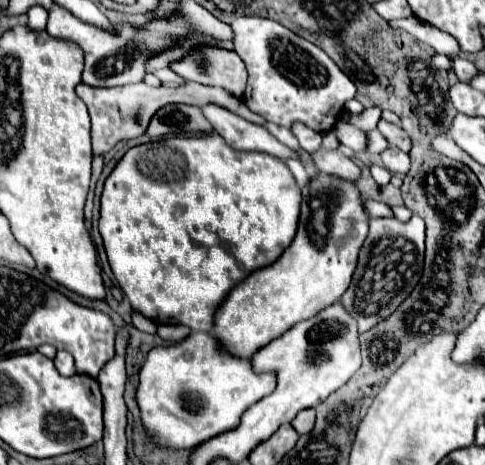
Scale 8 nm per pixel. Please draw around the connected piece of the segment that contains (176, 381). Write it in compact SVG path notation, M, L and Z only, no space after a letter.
M191 333L189 339L173 347L149 351L139 373L135 401L141 413L145 439L155 447L191 449L205 439L233 429L241 413L275 389L269 373L257 375L247 359L235 359L217 351L217 341L209 333Z

